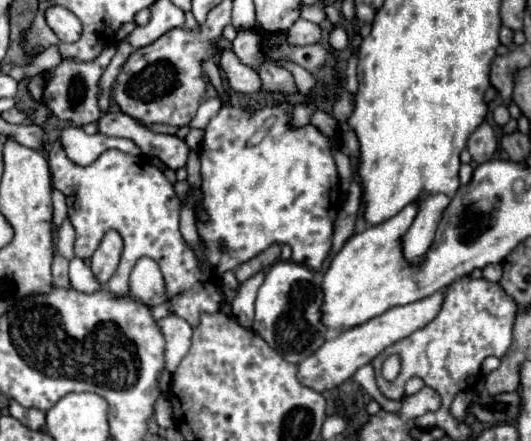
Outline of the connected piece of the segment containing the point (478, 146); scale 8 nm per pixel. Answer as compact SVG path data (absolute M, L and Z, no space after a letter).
M483 122L471 134L469 144L467 144L467 150L469 150L469 154L473 156L473 160L477 164L483 164L483 162L487 162L487 160L493 158L493 154L497 150L497 136L495 136L493 128L487 122Z

